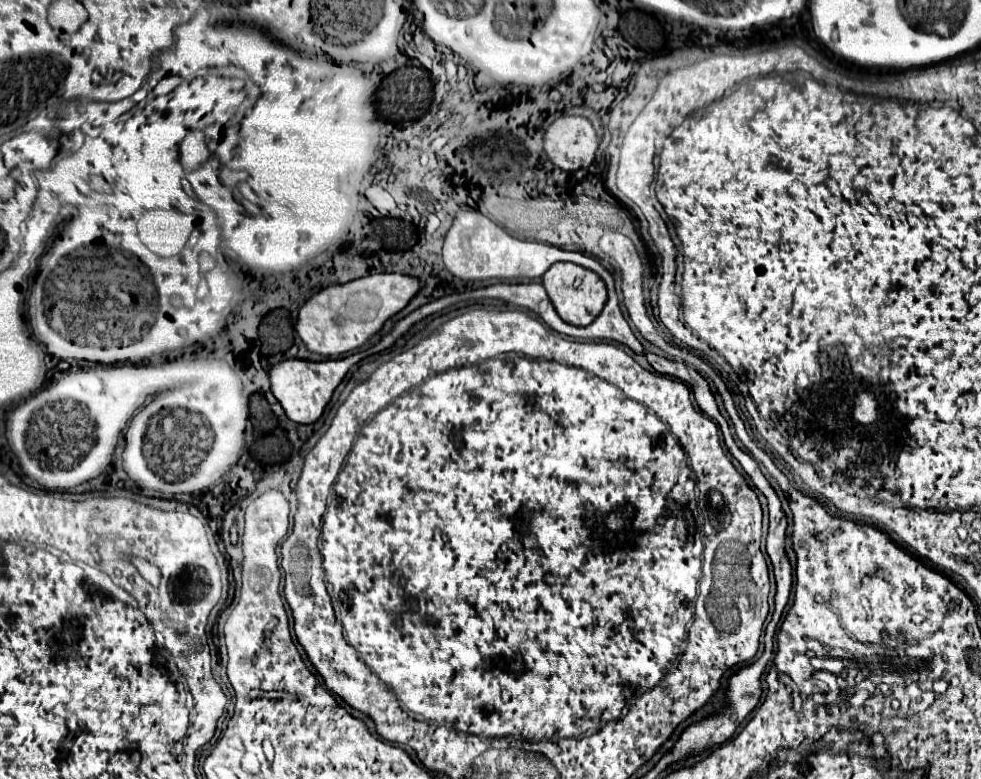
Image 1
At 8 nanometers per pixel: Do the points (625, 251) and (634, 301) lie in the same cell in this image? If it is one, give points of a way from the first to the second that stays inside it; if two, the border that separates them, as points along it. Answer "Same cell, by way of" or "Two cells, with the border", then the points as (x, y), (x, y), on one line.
Same cell, by way of (636, 276)

